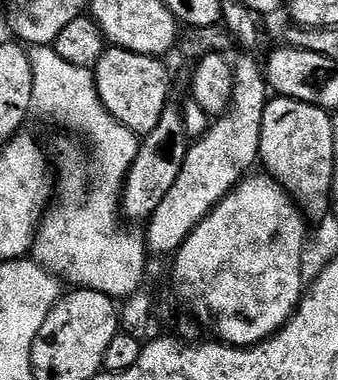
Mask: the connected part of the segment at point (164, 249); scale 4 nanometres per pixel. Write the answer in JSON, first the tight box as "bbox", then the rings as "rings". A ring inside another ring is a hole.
{"bbox":[144,53,270,256],"rings":[[[250,53],[240,56],[233,66],[231,110],[215,118],[204,135],[189,146],[176,183],[147,222],[148,235],[145,234],[144,240],[153,256],[177,254],[196,226],[259,164],[262,119],[270,100],[270,88],[256,57]]]}

